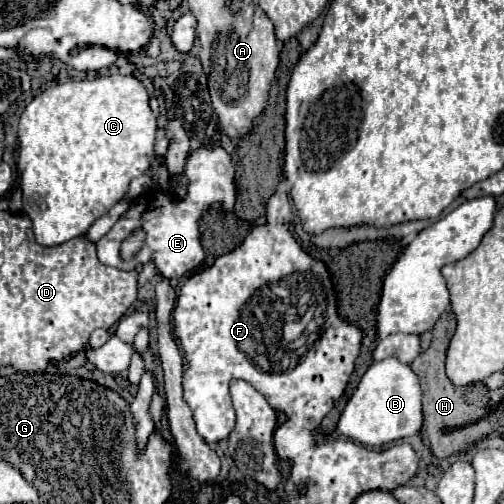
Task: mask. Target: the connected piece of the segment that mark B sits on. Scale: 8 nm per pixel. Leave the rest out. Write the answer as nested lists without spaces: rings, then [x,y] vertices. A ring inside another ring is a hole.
[[[387,357],[379,363],[373,363],[365,371],[355,393],[347,401],[345,411],[341,413],[337,429],[341,435],[367,447],[383,447],[391,441],[419,433],[421,423],[421,387],[417,375],[409,365],[395,357]]]

